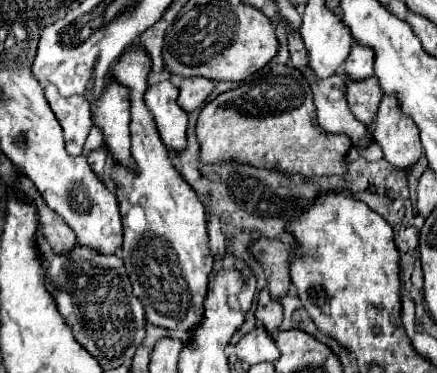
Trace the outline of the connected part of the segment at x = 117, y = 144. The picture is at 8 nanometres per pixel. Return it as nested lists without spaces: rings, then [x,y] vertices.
[[[108,83],[96,101],[94,123],[104,133],[104,145],[112,159],[118,159],[120,163],[128,165],[132,163],[130,157],[130,101],[128,101],[128,89],[118,83]]]

